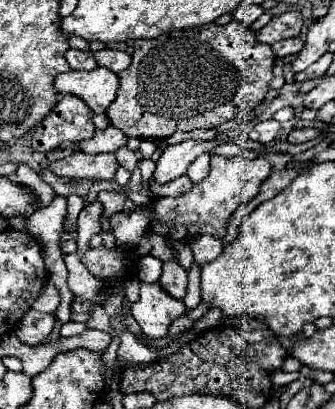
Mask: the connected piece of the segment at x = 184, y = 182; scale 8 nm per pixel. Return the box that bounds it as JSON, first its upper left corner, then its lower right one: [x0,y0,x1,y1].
[149,174,191,198]

